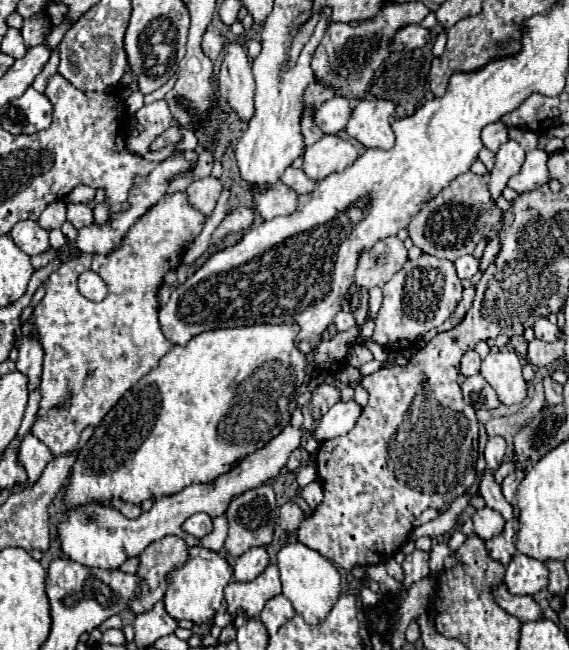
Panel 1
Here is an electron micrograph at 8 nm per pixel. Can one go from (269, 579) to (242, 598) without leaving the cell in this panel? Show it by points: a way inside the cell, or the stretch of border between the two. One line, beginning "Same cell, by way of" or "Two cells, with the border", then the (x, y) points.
Same cell, by way of (256, 590)

